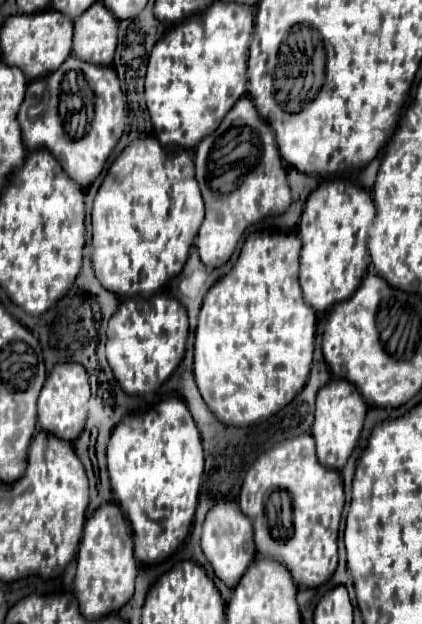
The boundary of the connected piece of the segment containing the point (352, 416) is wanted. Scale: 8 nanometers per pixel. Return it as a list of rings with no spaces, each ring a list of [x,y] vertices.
[[[335,378],[319,388],[317,400],[315,400],[315,422],[311,426],[311,434],[317,442],[317,458],[323,466],[329,466],[333,470],[343,470],[347,458],[351,456],[359,440],[365,412],[367,412],[367,404],[359,394],[357,386],[353,386],[349,380]]]

